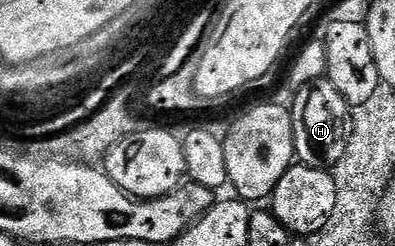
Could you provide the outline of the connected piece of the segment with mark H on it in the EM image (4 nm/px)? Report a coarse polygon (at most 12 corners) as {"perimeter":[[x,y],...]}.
{"perimeter":[[323,77],[292,99],[294,154],[332,169],[350,136],[348,101]]}

